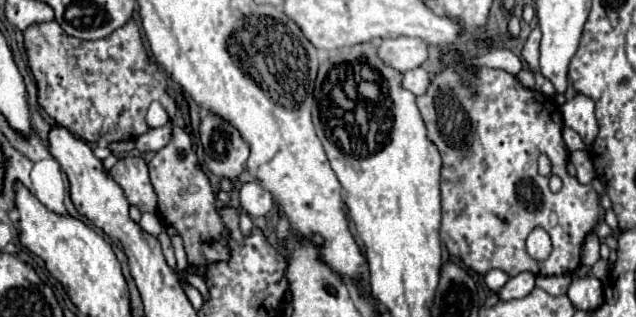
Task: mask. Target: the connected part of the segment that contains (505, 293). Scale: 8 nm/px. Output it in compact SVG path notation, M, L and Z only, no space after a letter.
M522 273L522 275L516 275L512 277L502 289L500 289L500 299L508 301L508 299L520 299L520 297L526 297L532 289L534 289L534 281L536 277L532 273Z

